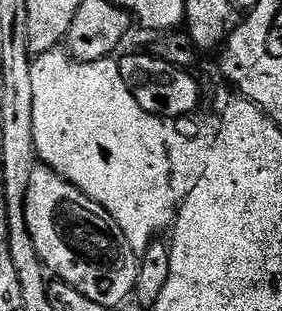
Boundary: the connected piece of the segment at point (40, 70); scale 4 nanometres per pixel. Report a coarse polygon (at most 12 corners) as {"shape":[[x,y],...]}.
{"shape":[[31,60],[33,152],[136,254],[172,223],[162,123],[107,62]]}

